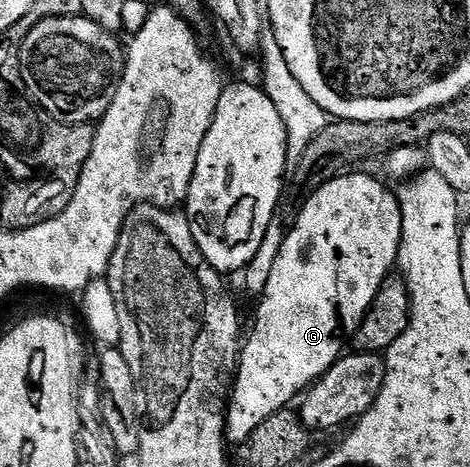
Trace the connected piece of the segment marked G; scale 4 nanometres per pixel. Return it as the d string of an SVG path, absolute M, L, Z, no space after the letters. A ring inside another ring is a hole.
M343 173L314 188L312 197L301 204L298 220L286 232L286 239L272 266L267 288L257 300L258 320L250 340L240 351L238 370L228 396L226 438L231 444L245 444L250 435L272 413L289 408L310 384L322 376L344 354L342 346L358 330L373 305L386 277L395 270L402 244L402 210L398 196L370 175Z

